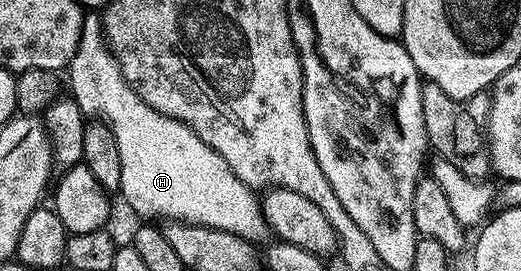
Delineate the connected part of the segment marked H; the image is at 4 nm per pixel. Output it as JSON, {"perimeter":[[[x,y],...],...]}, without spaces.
{"perimeter":[[[114,81],[114,87],[108,89],[106,97],[100,97],[98,111],[104,114],[101,115],[103,122],[114,133],[114,141],[118,141],[118,157],[122,157],[119,194],[124,195],[125,201],[144,218],[141,220],[193,223],[198,227],[229,231],[257,245],[267,244],[270,224],[257,192],[247,187],[230,169],[230,165],[226,165],[226,161],[222,161],[222,157],[218,157],[218,153],[214,153],[214,149],[202,142],[185,123],[150,109],[150,105],[146,105],[136,91],[128,95],[129,89],[126,85],[120,87],[120,82]]]}

